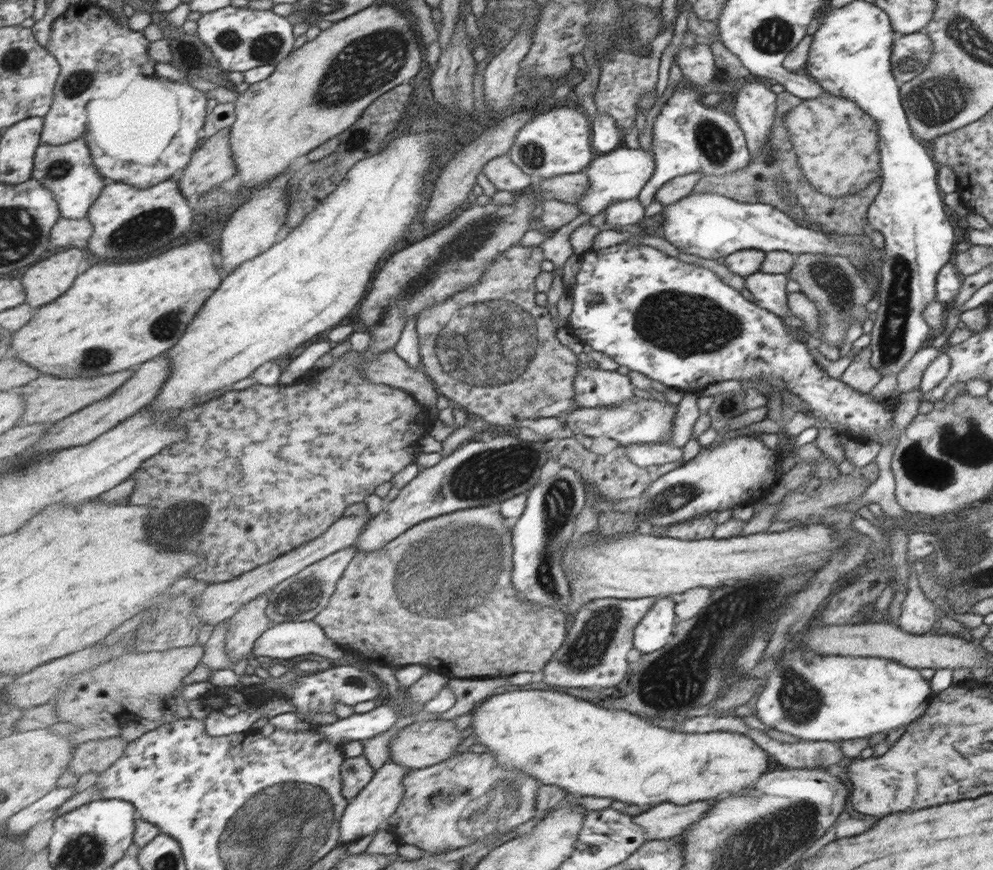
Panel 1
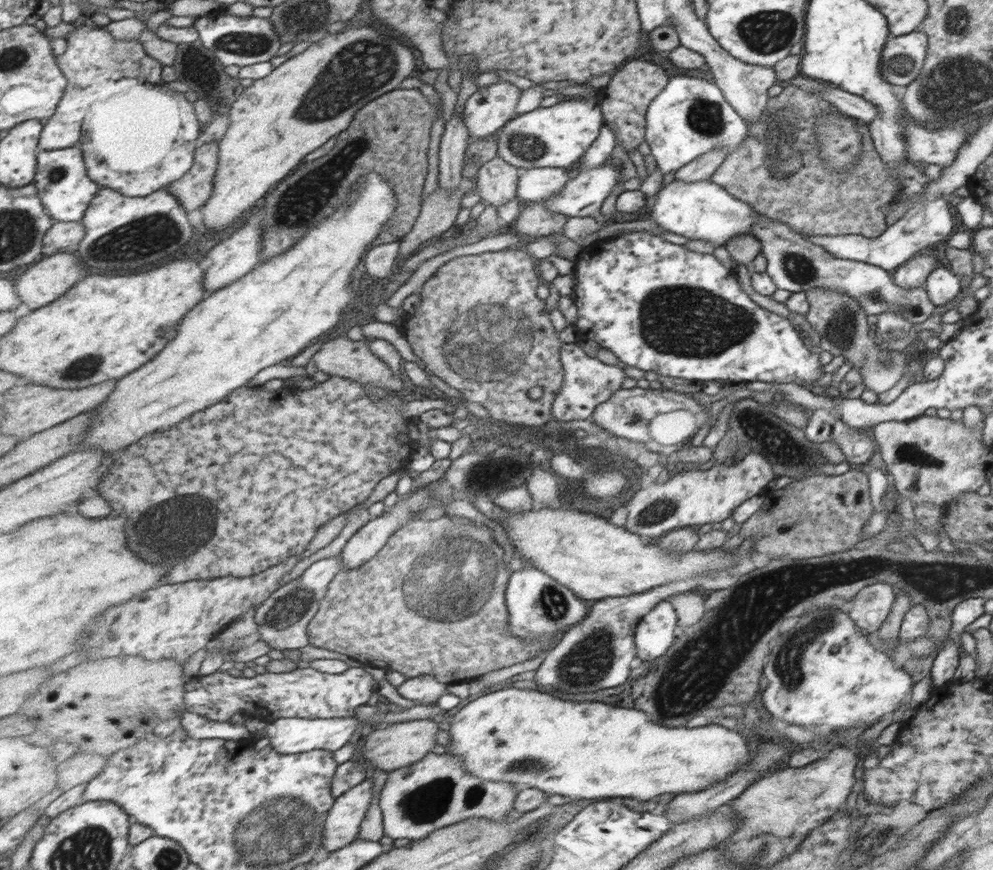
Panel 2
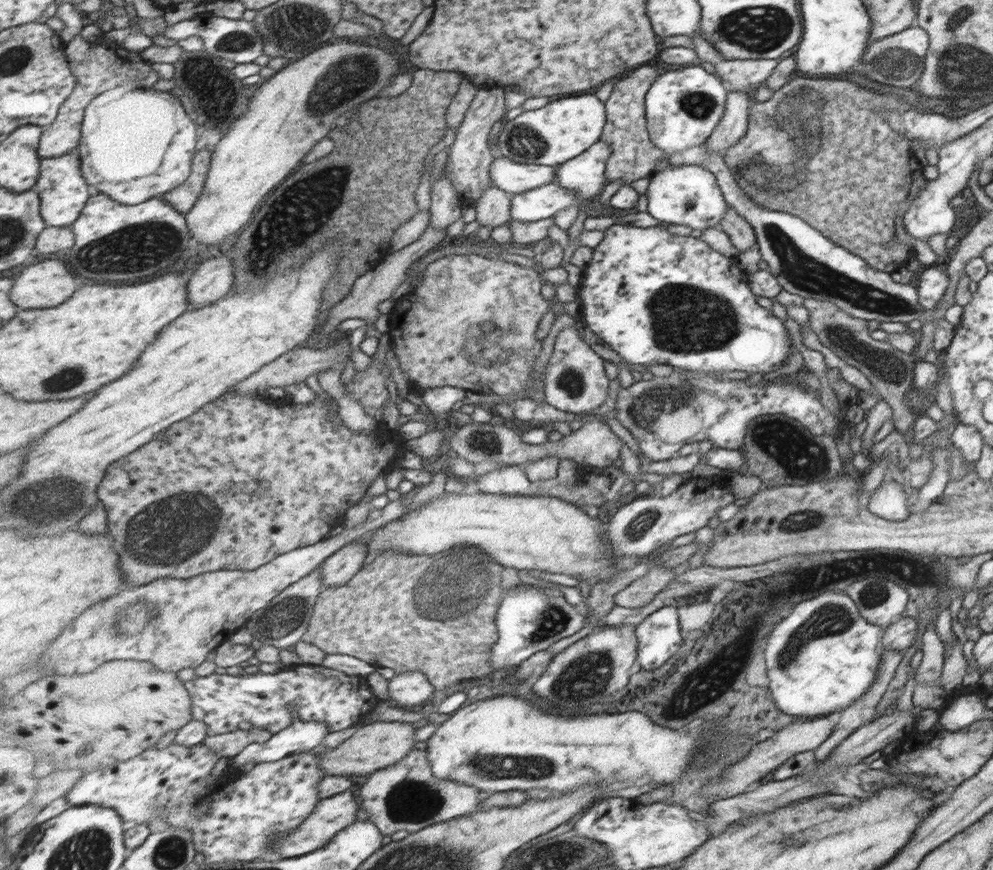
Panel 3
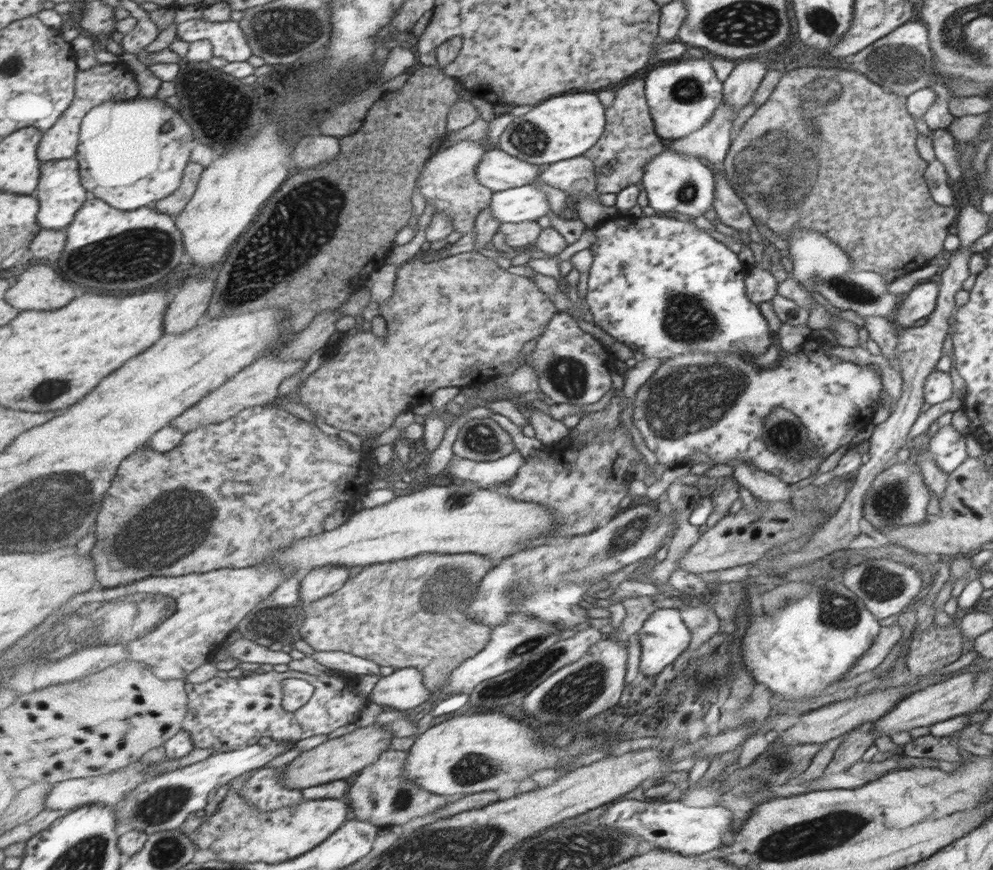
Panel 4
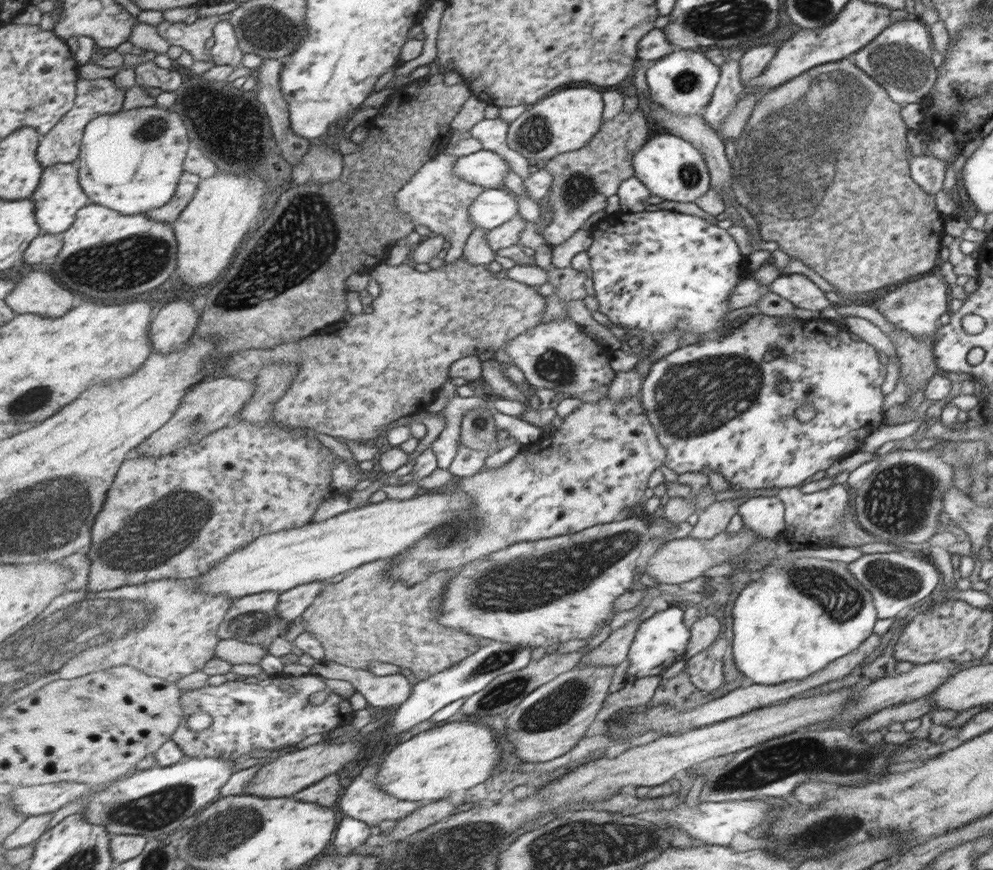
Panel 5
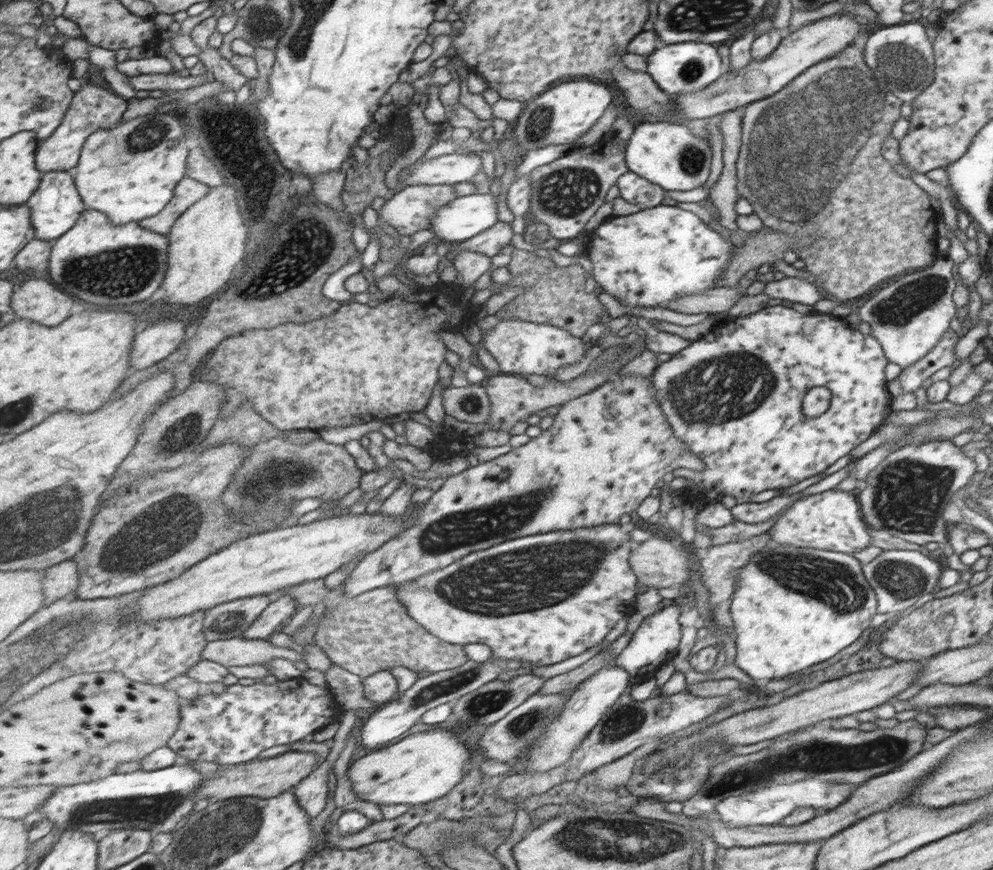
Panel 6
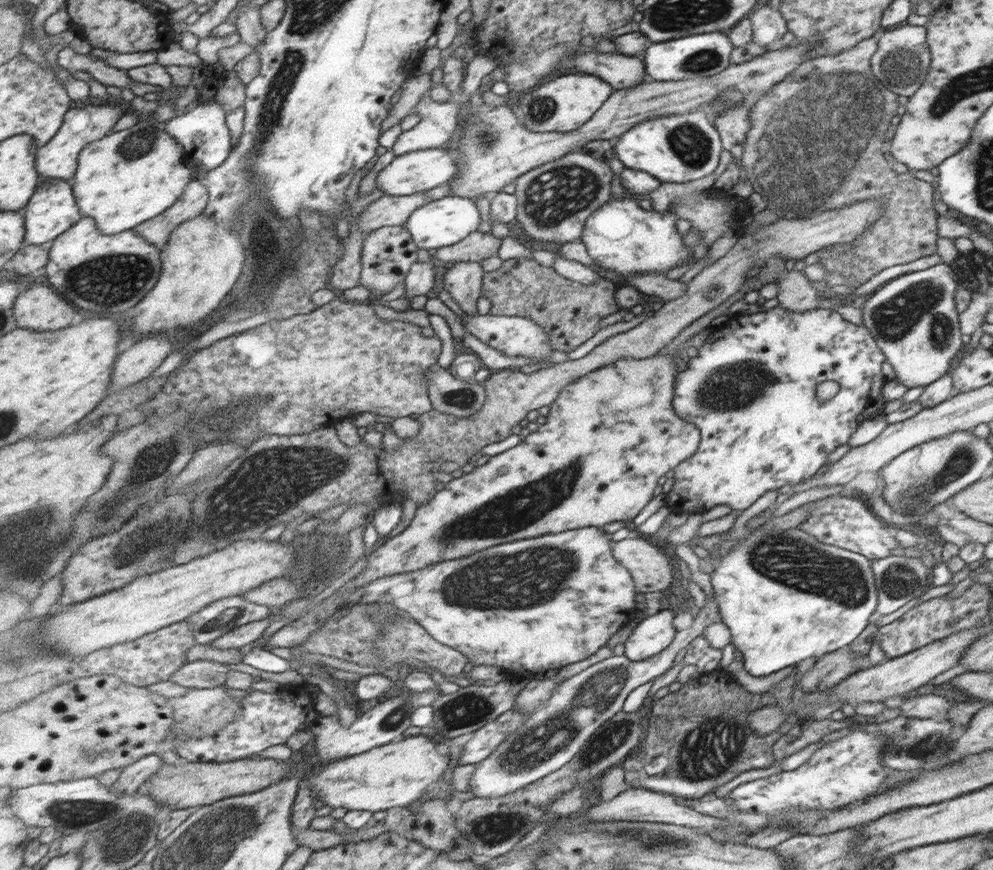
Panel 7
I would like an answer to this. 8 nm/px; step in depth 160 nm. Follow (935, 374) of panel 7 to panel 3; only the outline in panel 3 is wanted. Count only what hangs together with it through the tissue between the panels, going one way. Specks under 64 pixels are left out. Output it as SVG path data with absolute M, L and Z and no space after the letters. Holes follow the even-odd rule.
M927 267L919 276L916 291L918 303L930 312L941 300L948 285L948 274L936 267Z

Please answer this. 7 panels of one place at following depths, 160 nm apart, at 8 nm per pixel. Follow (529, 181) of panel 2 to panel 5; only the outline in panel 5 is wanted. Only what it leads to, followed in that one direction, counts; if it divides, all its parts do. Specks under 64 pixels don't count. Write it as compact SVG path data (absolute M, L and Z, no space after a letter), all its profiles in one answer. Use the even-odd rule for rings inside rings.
M485 149L460 157L455 165L460 177L489 189L504 186L509 170L511 165L503 155Z

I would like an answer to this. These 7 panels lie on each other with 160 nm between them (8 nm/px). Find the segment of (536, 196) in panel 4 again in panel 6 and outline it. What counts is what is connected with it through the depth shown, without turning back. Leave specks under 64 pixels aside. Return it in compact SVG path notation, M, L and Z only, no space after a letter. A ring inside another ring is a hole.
M472 193L462 197L457 197L457 200L446 204L444 208L436 214L436 217L431 221L431 232L434 232L433 240L451 242L463 242L491 229L495 224L499 223L499 202L497 197L491 193L478 194Z

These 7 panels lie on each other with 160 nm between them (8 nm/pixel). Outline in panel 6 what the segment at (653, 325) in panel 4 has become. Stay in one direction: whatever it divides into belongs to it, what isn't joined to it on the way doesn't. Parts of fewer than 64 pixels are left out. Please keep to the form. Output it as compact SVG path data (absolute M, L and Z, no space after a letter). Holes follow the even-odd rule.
M657 205L624 216L609 216L591 232L587 256L593 261L593 282L600 291L612 295L624 309L628 306L664 308L678 296L705 292L716 286L730 262L731 244L707 228L699 217L685 209Z

